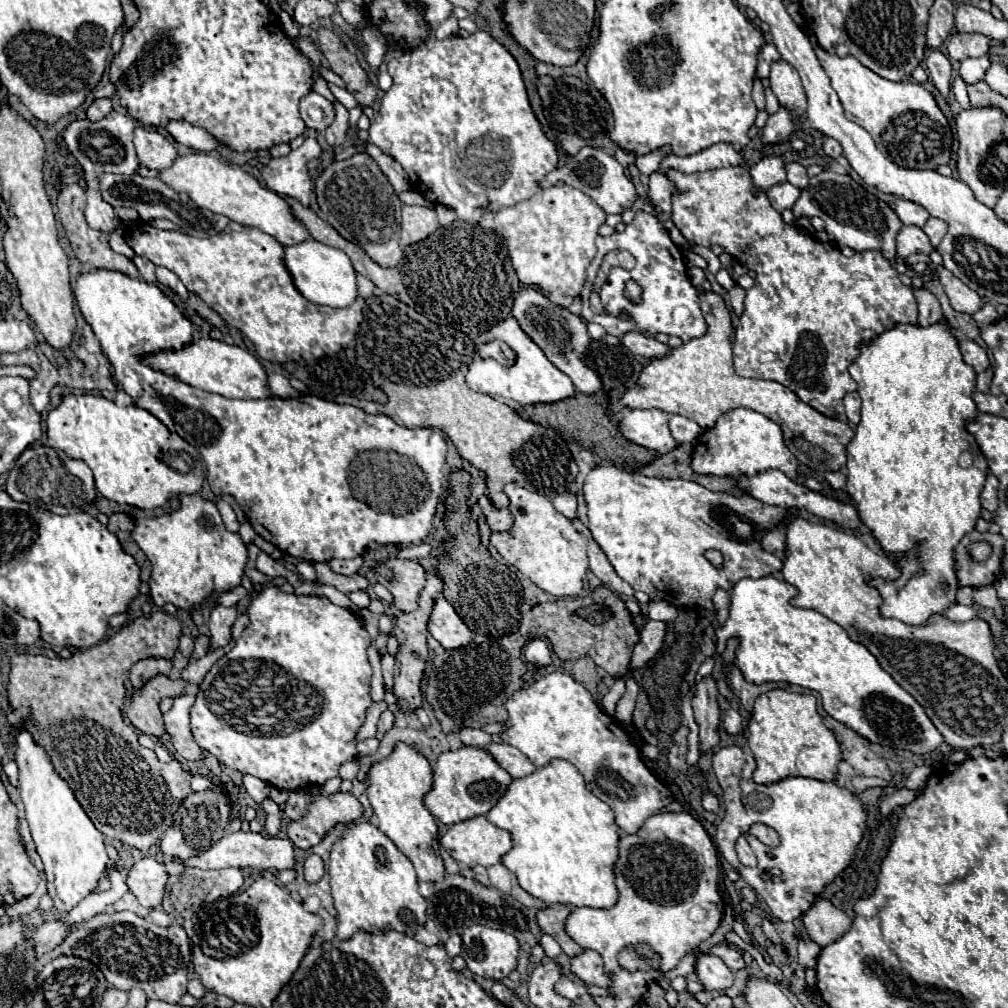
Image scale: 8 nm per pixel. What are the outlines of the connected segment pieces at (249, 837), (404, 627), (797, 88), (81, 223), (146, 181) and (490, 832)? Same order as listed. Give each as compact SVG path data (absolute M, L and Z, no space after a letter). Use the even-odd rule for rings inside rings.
M235 832L235 834L225 834L219 842L215 842L209 850L191 856L187 860L179 860L179 858L171 858L173 862L181 862L183 866L191 866L191 868L201 868L201 870L213 870L213 868L229 868L229 866L243 866L243 868L263 868L263 870L289 870L295 866L295 858L293 858L293 844L287 838L265 838L261 834L253 834L253 832Z
M427 576L427 584L419 596L419 608L409 614L399 614L395 618L393 626L393 636L399 640L399 650L395 654L395 696L399 698L399 706L403 710L415 710L417 706L423 704L423 694L421 694L421 678L423 678L423 668L427 660L427 620L431 614L431 606L435 596L441 594L441 580L437 576Z
M779 60L771 66L771 90L777 96L779 104L789 110L795 120L803 120L805 118L805 110L807 110L807 96L803 90L803 84L799 80L799 74L795 72L795 68L791 68L787 62Z
M65 184L63 190L59 192L59 200L57 200L57 208L59 208L59 214L61 214L61 224L65 228L65 234L71 242L71 248L75 252L75 256L83 262L83 264L89 264L93 268L107 268L107 270L119 270L131 278L139 278L139 272L135 268L135 264L121 256L121 254L115 254L111 248L109 248L109 234L103 234L103 232L97 232L93 228L87 226L85 222L85 216L83 216L83 210L85 210L85 190L79 186L79 184Z
M101 174L99 176L99 192L101 192L101 198L111 204L113 208L135 208L141 216L141 220L145 222L151 222L151 220L157 220L157 218L167 218L171 222L175 222L177 226L185 228L191 236L197 236L197 238L207 238L207 236L213 236L213 234L219 234L223 232L227 226L229 226L229 218L227 216L221 216L221 214L213 214L209 210L203 210L199 208L197 204L189 202L189 204L183 204L181 198L167 186L163 184L159 178L143 178L139 174L133 174L133 176L121 176L121 174Z
M473 816L449 826L439 842L453 860L471 868L489 868L493 864L499 864L501 856L513 846L511 836L487 822L485 816Z

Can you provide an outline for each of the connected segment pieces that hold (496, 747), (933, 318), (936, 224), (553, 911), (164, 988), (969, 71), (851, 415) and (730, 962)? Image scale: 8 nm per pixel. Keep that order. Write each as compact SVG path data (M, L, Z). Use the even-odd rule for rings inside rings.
M489 744L483 750L487 750L495 758L495 762L503 770L507 770L513 778L523 778L537 770L517 748L509 746L509 744Z
M925 288L913 290L913 294L919 304L919 326L933 326L933 324L945 322L939 300L929 290L925 290Z
M929 218L929 220L927 220L927 224L923 226L923 232L929 236L929 240L931 240L933 248L937 248L937 246L939 246L939 242L943 240L945 232L947 232L947 224L945 224L943 220L939 220L939 218Z
M563 904L541 908L541 910L537 910L537 924L539 924L543 934L549 934L559 942L561 950L567 956L577 956L579 952L583 952L583 948L579 948L579 944L571 942L571 938L563 930L563 924L565 924L565 918L569 912L571 912L569 906L563 906Z
M133 912L95 914L93 918L75 926L55 954L89 960L103 972L109 986L119 990L143 988L151 1000L177 1004L187 992L187 964L191 948L185 930L155 928L153 922L139 918Z
M989 56L967 58L959 66L959 76L963 78L965 84L977 84L977 82L981 82L985 78L985 72L989 70L989 66L991 66Z
M851 392L845 396L845 414L849 422L859 424L859 410L861 410L861 398L857 392Z
M717 944L717 946L713 946L713 948L711 948L711 954L713 954L713 956L719 956L719 958L727 964L727 968L731 968L731 970L741 970L741 968L745 968L745 962L743 962L741 954L739 954L737 950L733 950L731 946L727 946L727 944Z

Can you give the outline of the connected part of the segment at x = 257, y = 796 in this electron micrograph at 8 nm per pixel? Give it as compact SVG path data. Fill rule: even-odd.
M243 776L243 786L247 790L247 794L257 802L257 806L261 806L261 802L269 796L269 790L271 790L271 784L255 778L255 776Z

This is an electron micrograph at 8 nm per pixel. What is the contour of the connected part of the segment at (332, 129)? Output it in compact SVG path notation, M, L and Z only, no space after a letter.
M333 102L335 106L335 120L333 124L327 128L325 132L325 138L329 142L329 146L341 146L345 142L345 136L347 136L347 128L349 128L349 112L347 108L341 104L341 102Z

